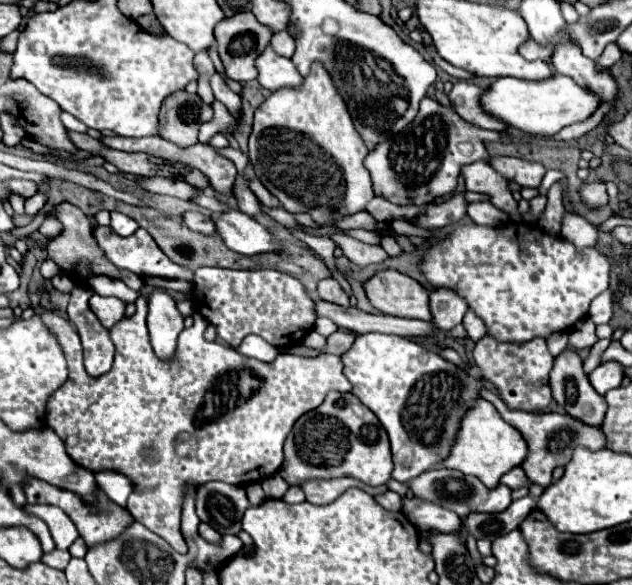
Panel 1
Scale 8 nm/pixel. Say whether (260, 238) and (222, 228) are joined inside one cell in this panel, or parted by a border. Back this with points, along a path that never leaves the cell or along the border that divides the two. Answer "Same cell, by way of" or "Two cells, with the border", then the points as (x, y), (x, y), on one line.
Same cell, by way of (235, 237)

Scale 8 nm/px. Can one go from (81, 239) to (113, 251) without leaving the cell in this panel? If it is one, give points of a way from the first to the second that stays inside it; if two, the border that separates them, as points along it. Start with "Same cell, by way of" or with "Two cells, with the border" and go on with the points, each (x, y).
Two cells, with the border (92, 227), (93, 238), (101, 249), (103, 256), (117, 268), (134, 272), (137, 276), (141, 276), (144, 279)

